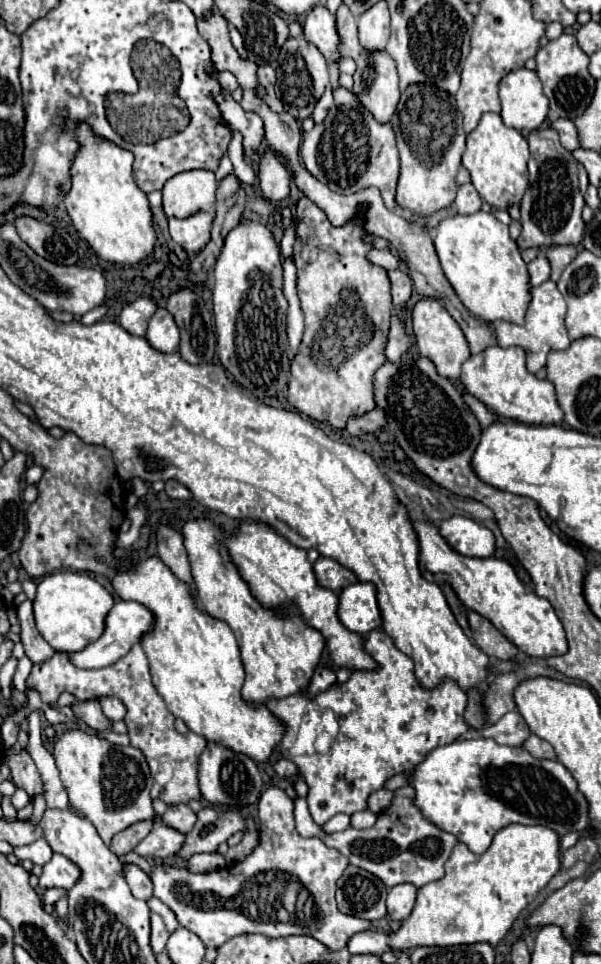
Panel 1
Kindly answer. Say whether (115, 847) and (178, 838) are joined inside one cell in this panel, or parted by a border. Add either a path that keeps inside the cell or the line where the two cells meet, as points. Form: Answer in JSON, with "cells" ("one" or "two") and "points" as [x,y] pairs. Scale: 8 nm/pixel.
{"cells":"two","points":[[133,851],[134,847],[137,847],[138,843],[141,843],[142,839],[145,839],[150,834],[150,831],[152,831],[153,829],[154,821]]}

